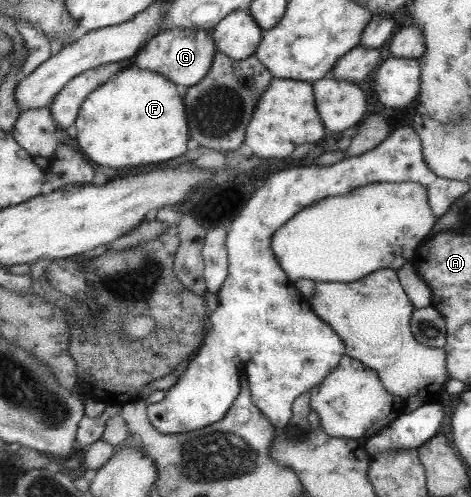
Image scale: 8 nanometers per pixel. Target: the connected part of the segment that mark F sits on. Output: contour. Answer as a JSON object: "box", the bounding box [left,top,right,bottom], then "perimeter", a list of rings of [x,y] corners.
{"box":[72,66,189,168],"perimeter":[[[131,66],[117,72],[115,78],[86,97],[72,127],[78,151],[91,164],[127,168],[181,156],[185,152],[189,122],[183,98],[171,81],[162,74]]]}

